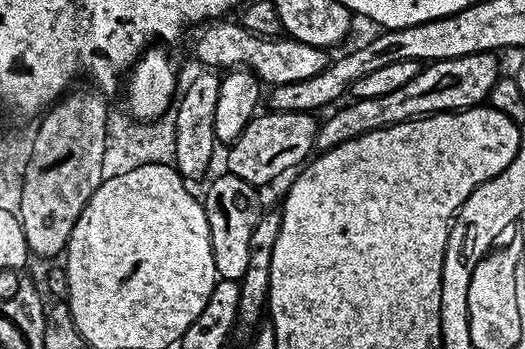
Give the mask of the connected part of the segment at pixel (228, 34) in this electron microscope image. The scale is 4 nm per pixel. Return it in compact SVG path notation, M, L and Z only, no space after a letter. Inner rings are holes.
M221 18L217 21L209 21L197 29L198 34L194 38L192 50L205 67L219 68L218 66L222 66L224 70L247 69L253 72L263 85L273 88L308 80L308 78L324 71L331 64L332 58L327 49L312 47L308 43L298 42L288 36L265 37L254 35L253 32L246 30L237 21L230 21Z

